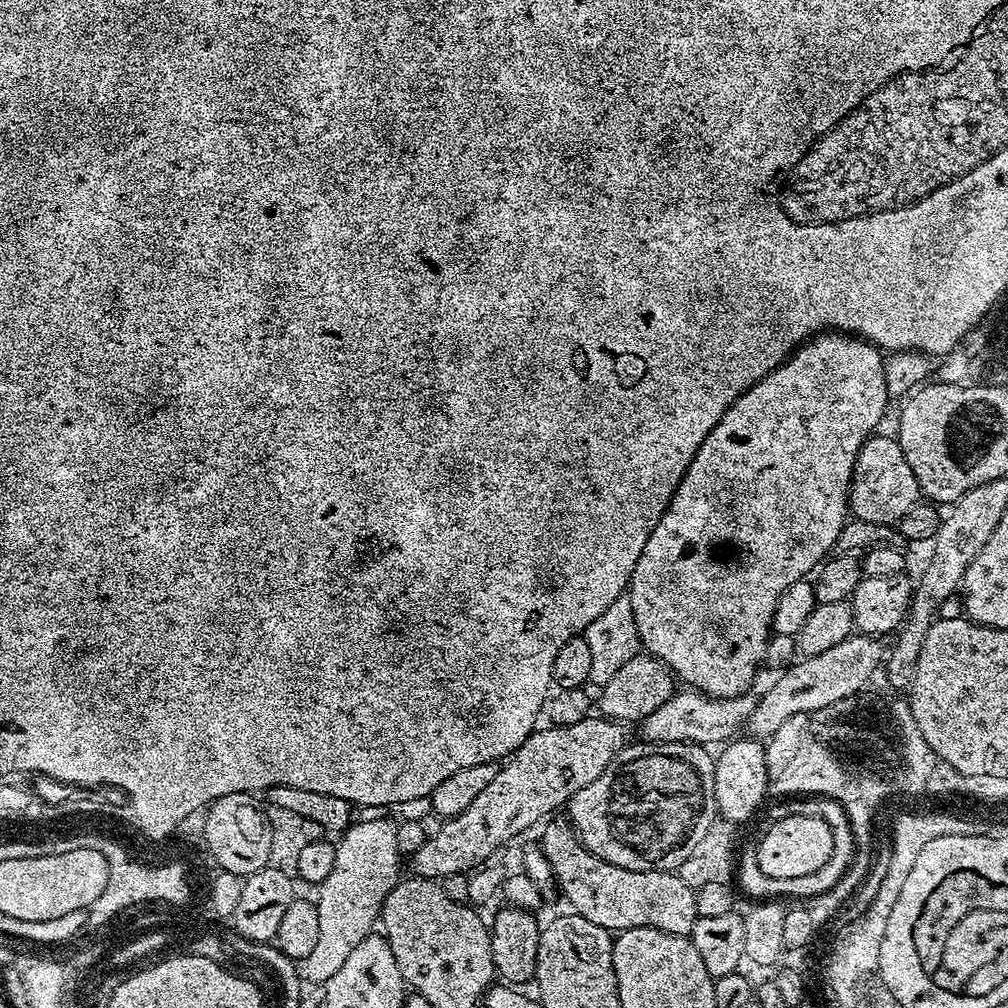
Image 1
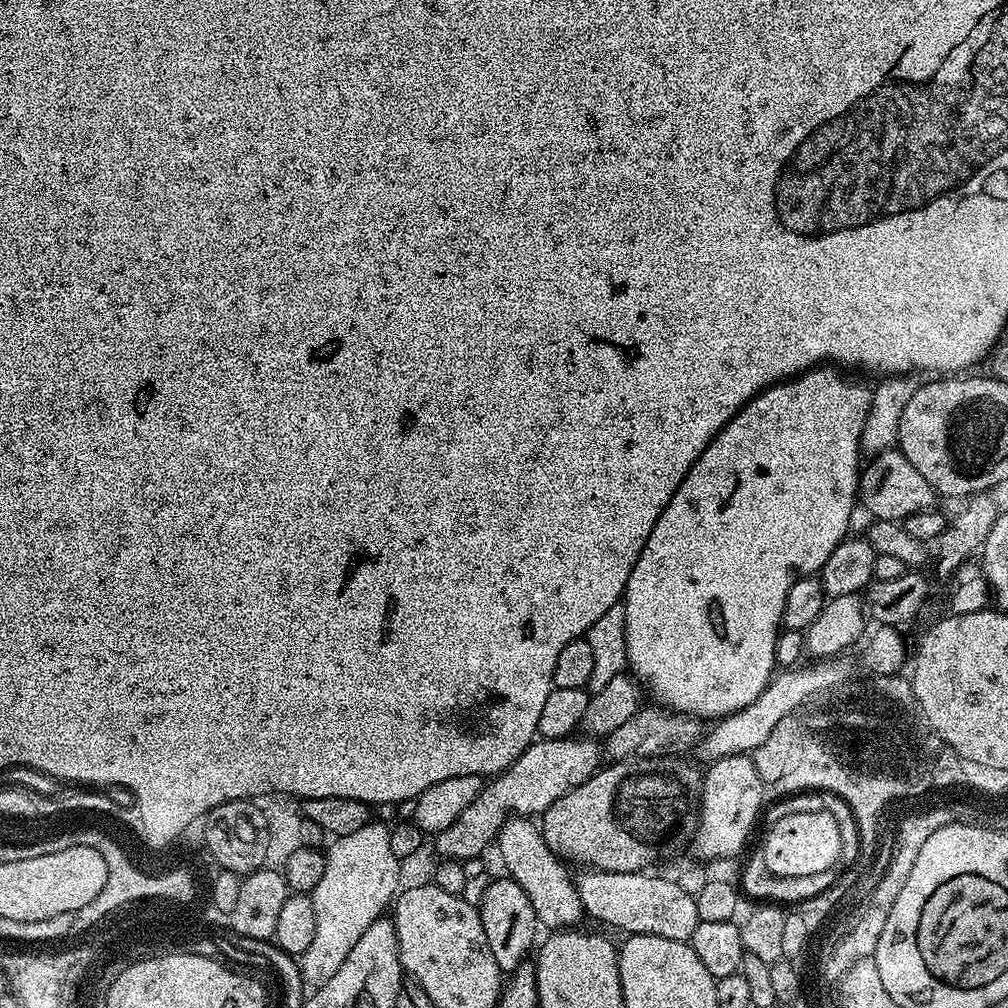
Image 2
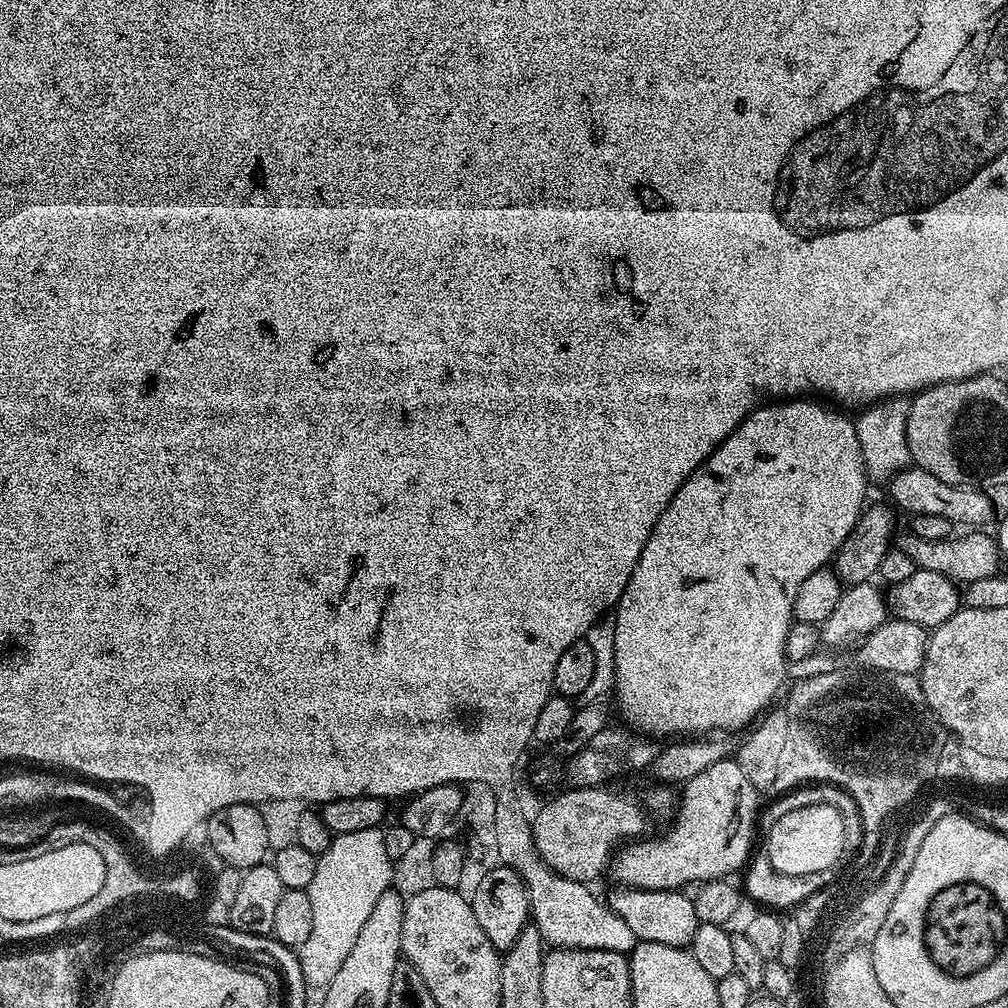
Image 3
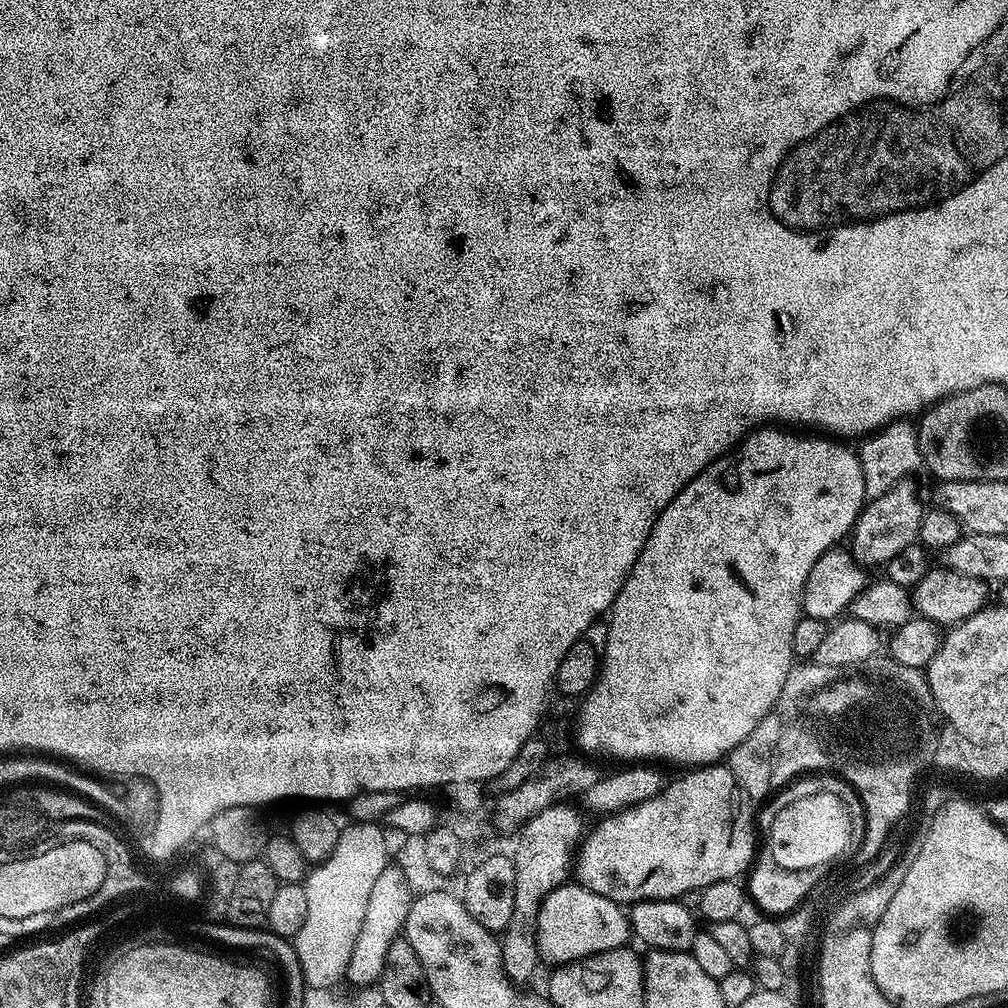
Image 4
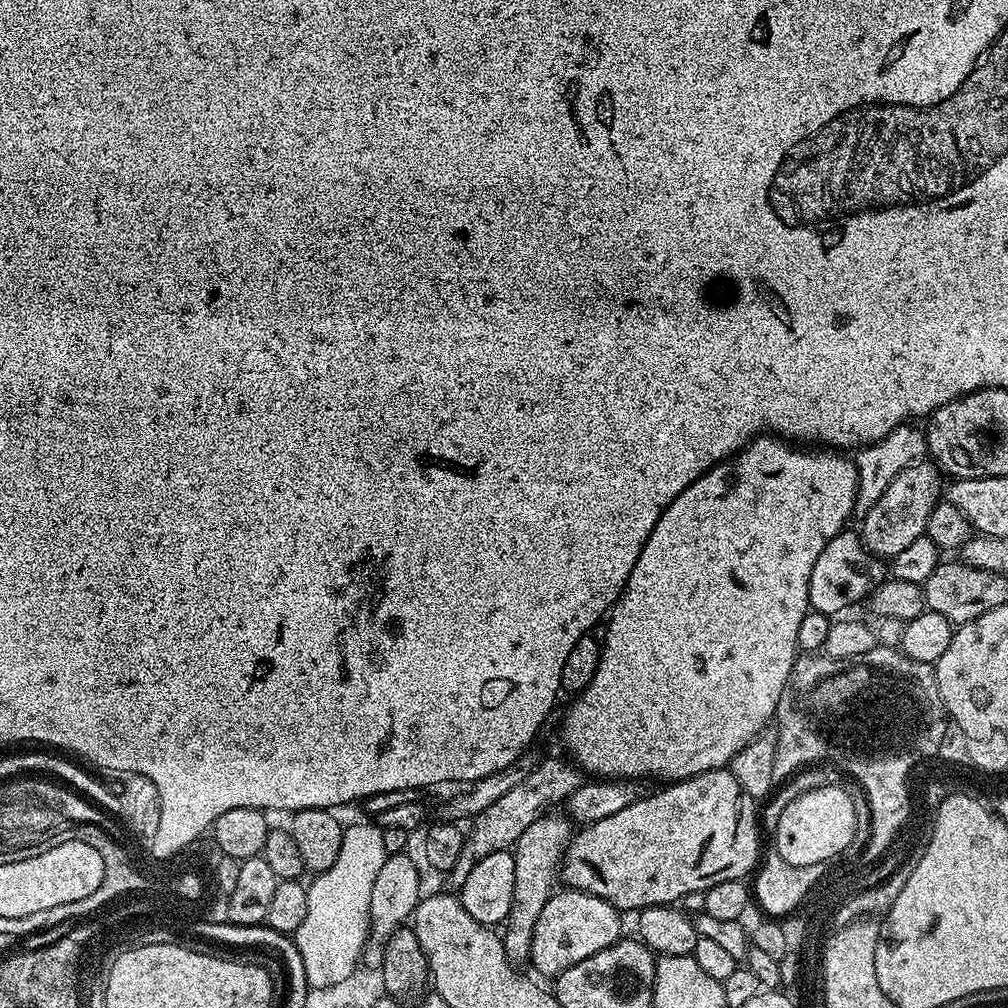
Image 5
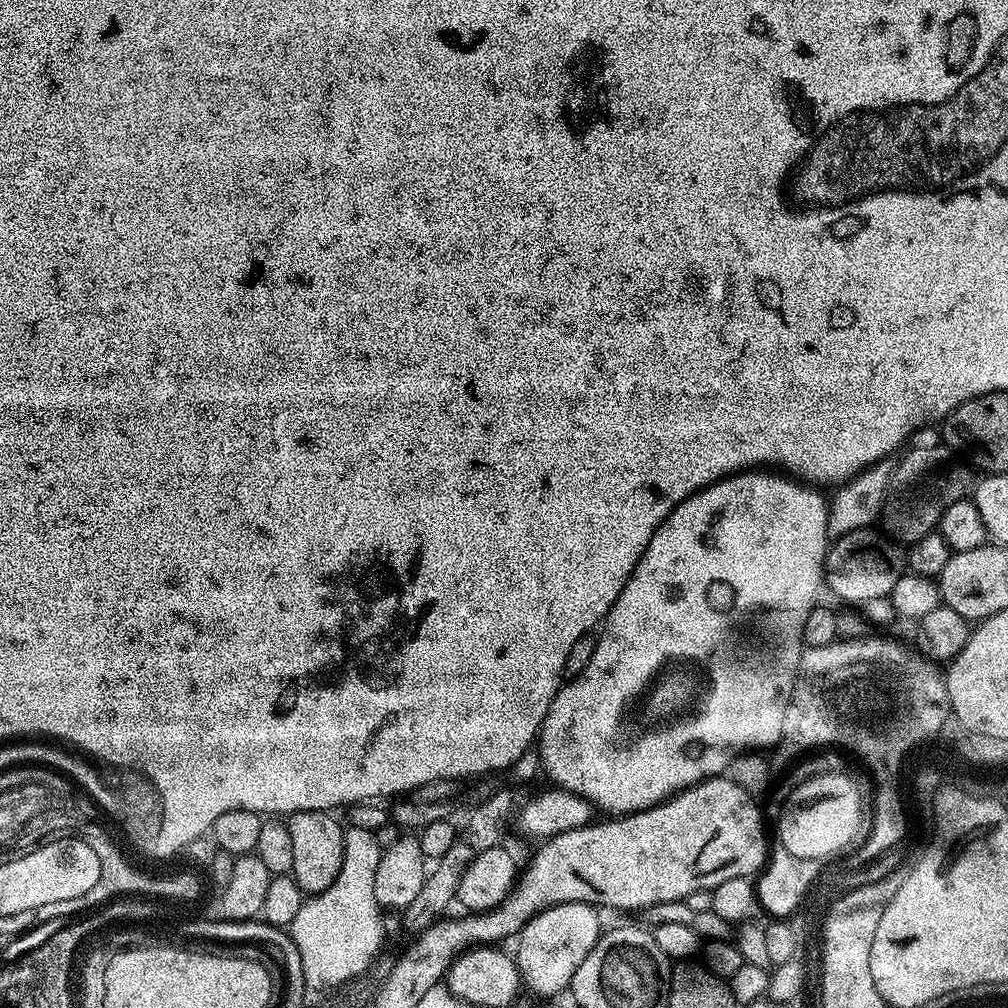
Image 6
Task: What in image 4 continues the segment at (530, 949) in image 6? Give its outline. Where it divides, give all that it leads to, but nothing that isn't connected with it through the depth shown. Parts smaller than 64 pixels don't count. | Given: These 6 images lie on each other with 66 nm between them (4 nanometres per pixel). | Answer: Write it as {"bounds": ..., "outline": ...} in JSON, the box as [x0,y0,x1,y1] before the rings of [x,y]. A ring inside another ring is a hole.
{"bounds":[536,882,630,965],"outline":[[[565,882],[540,902],[536,933],[541,957],[553,965],[568,964],[599,952],[625,947],[630,940],[630,920],[625,909],[602,894],[594,894],[579,882]]]}

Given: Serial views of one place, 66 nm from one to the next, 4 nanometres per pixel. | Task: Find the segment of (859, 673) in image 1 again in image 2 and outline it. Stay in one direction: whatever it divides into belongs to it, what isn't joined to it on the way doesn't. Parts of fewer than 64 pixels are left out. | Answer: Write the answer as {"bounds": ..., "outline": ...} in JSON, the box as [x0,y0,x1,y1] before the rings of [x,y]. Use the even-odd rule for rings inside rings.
{"bounds":[694,657,854,764],"outline":[[[846,657],[826,658],[812,662],[810,666],[804,664],[777,673],[750,706],[717,721],[715,723],[717,725],[700,738],[694,748],[694,753],[703,761],[701,763],[709,764],[724,757],[742,756],[756,751],[758,746],[766,742],[766,738],[770,736],[771,731],[778,726],[782,718],[797,713],[801,700],[804,700],[808,694],[818,692],[853,674],[854,666]]]}

